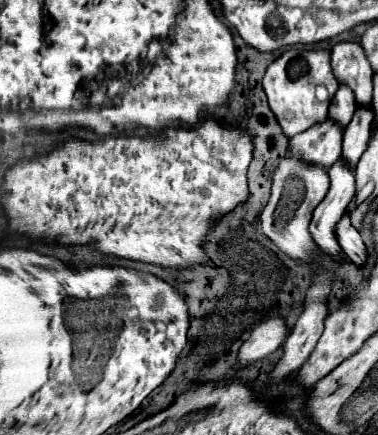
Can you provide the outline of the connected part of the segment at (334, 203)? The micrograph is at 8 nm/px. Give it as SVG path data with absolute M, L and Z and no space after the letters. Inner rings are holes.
M340 158L334 162L334 166L328 168L328 174L330 174L330 190L314 210L310 234L314 242L324 250L324 254L340 262L342 250L336 240L334 228L342 218L342 214L346 212L350 200L354 198L354 170Z

